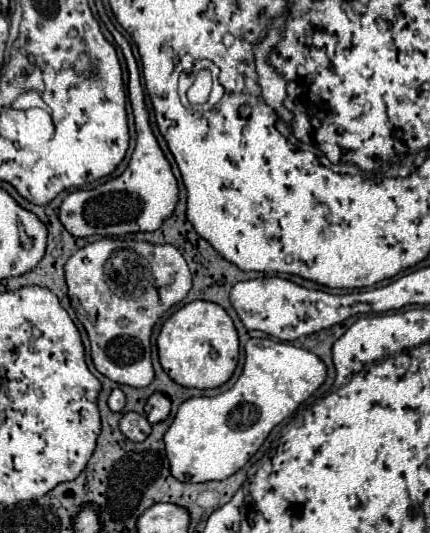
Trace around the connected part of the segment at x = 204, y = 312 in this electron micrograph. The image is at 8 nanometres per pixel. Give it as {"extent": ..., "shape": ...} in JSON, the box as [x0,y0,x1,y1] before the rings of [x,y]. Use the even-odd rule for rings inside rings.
{"extent":[157,300,239,390],"shape":[[[199,300],[185,304],[163,324],[157,350],[163,370],[177,384],[205,390],[217,388],[233,376],[239,360],[239,338],[231,316],[219,304]]]}

